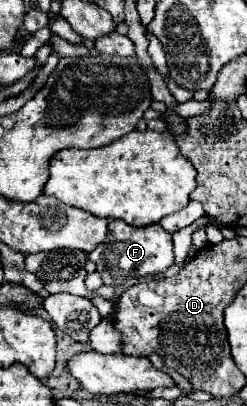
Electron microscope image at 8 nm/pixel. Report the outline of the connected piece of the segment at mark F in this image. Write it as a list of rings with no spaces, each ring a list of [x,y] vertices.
[[[115,219],[109,223],[107,239],[89,253],[89,259],[97,265],[97,273],[101,275],[105,285],[123,285],[127,279],[165,271],[175,261],[171,235],[159,223],[139,229],[139,227],[127,225],[121,219]]]

